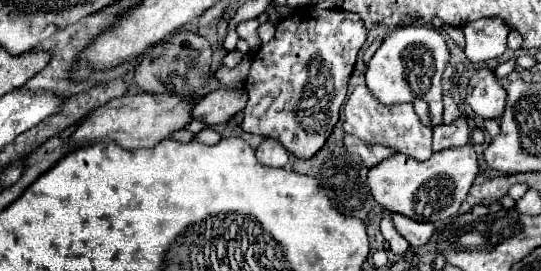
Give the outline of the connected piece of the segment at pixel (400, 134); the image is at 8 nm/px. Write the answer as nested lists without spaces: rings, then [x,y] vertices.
[[[356,86],[346,100],[342,130],[350,136],[360,138],[366,144],[382,144],[394,152],[402,152],[414,160],[426,160],[432,156],[432,128],[424,126],[414,112],[412,104],[380,104],[366,86]]]

